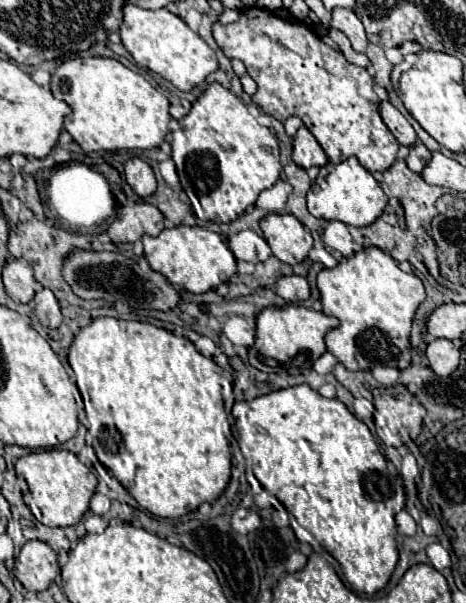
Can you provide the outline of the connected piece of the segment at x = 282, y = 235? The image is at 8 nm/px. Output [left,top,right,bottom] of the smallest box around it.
[261,214,313,266]

